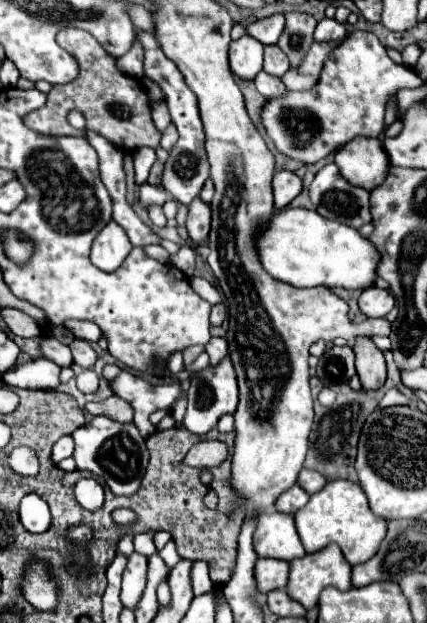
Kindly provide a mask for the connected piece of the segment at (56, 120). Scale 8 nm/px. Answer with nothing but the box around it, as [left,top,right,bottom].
[26,28,160,152]

